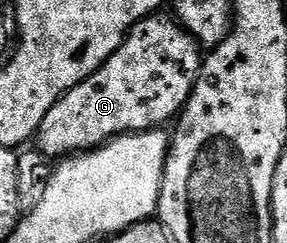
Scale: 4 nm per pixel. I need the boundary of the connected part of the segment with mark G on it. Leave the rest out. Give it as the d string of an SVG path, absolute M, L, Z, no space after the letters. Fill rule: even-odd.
M159 17L142 18L132 26L117 52L93 76L49 108L37 135L38 149L48 159L97 150L120 134L166 127L182 111L203 66L201 47L174 17Z

